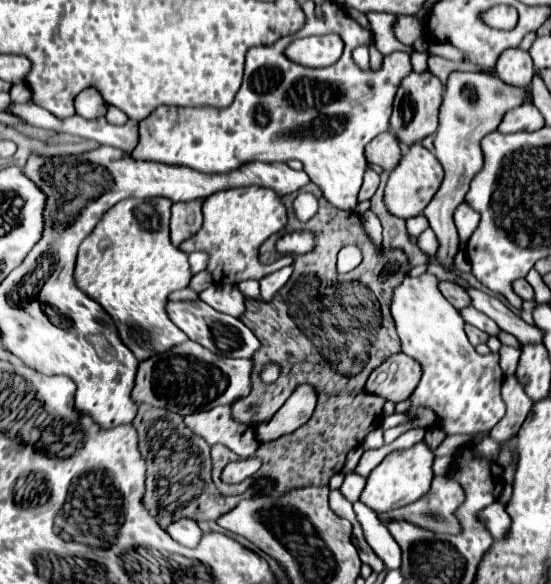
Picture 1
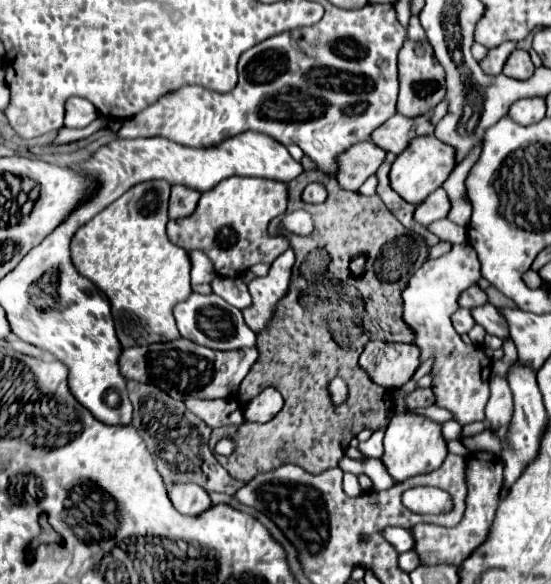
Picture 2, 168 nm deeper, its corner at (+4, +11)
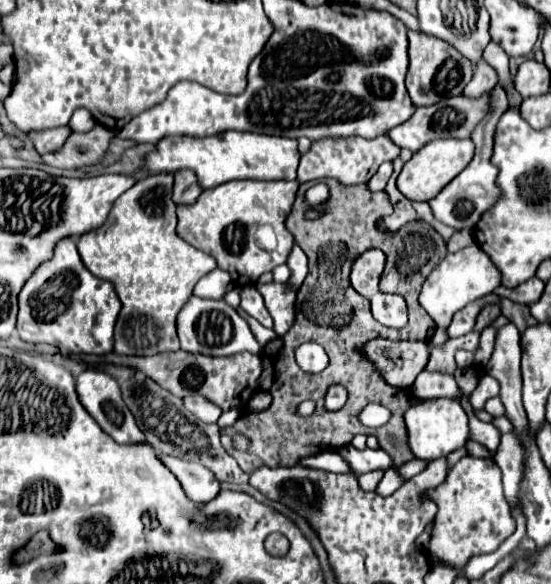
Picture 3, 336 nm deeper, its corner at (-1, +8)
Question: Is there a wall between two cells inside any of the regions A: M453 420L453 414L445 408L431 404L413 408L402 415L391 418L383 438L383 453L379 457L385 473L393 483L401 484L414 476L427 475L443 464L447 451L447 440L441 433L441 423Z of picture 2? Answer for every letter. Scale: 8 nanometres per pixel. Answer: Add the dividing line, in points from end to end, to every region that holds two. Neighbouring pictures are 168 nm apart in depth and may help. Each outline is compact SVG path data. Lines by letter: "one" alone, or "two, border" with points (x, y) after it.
A: two, border (408, 411), (424, 417), (440, 423)

